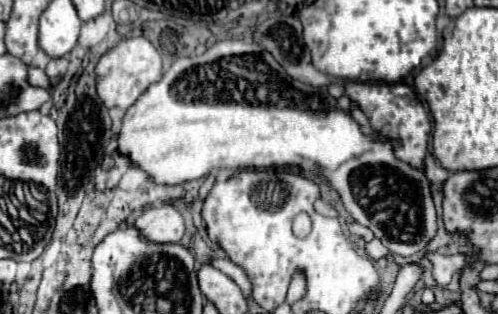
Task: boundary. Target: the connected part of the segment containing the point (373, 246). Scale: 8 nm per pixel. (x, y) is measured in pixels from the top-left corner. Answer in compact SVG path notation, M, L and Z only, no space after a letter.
M373 238L371 242L367 242L365 244L365 252L373 258L373 260L379 260L379 258L383 258L383 256L387 256L387 248L377 240L377 238Z

